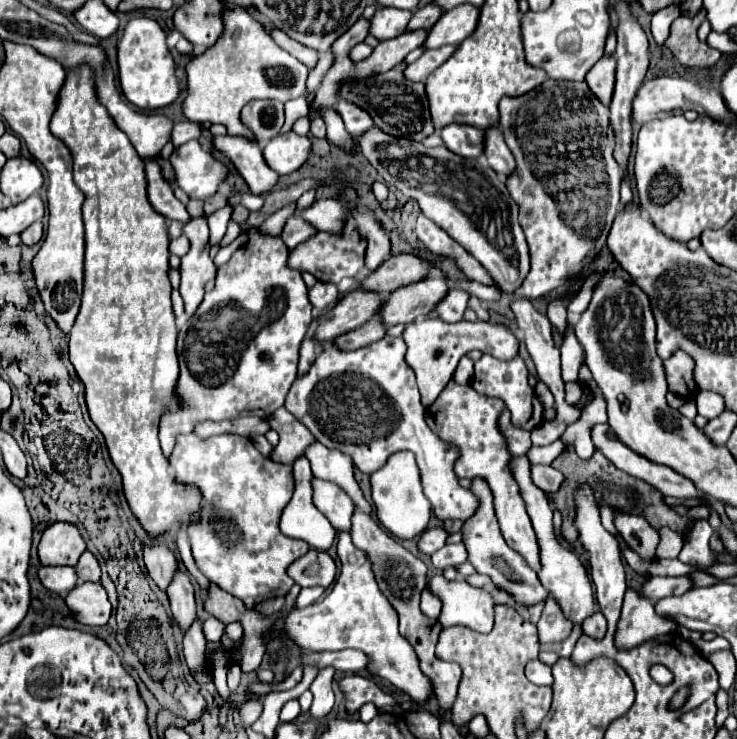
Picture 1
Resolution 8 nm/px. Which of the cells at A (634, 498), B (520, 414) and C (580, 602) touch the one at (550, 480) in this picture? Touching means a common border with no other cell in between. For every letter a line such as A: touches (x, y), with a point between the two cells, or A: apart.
A: touches (562, 480)
B: apart
C: touches (535, 483)

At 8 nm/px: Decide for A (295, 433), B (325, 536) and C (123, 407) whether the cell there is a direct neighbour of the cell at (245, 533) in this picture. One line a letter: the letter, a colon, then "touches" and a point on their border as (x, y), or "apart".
A: touches (280, 462)
B: touches (284, 508)
C: touches (190, 483)

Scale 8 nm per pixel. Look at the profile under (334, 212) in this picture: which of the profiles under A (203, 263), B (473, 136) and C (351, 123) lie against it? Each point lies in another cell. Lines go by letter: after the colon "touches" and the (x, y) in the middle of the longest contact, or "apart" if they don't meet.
A: apart
B: apart
C: apart

